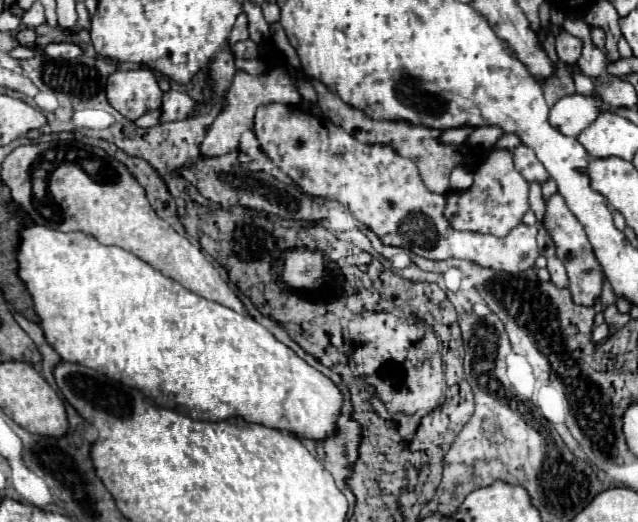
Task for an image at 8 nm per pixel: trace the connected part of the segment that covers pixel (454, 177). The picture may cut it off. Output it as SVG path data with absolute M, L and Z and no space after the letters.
M455 168L453 174L451 174L451 190L453 192L465 192L469 190L469 186L473 184L473 170L469 168Z

